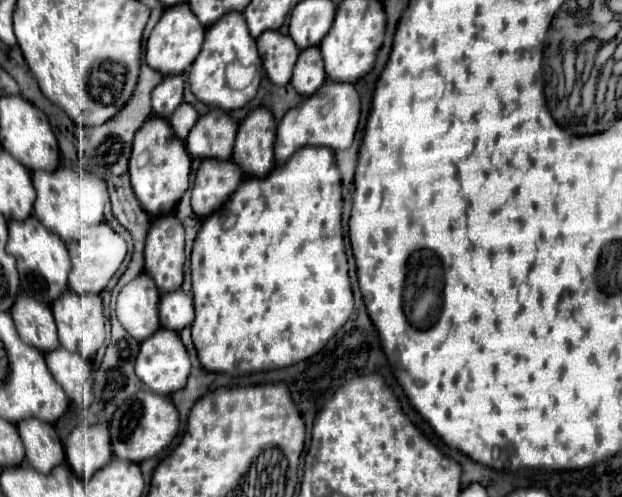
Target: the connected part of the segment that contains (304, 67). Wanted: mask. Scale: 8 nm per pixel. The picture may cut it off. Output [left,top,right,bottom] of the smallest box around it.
[292,47,326,97]

